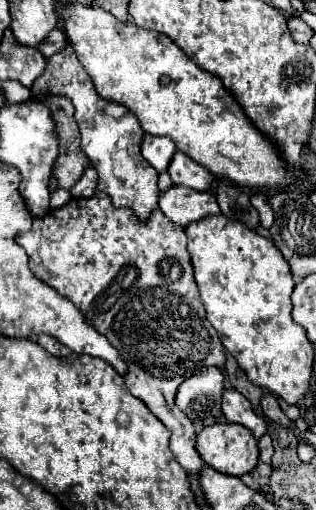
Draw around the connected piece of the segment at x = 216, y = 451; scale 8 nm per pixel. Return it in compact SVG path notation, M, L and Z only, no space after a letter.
M216 422L196 438L196 450L214 470L228 476L242 476L258 464L258 444L246 426Z

